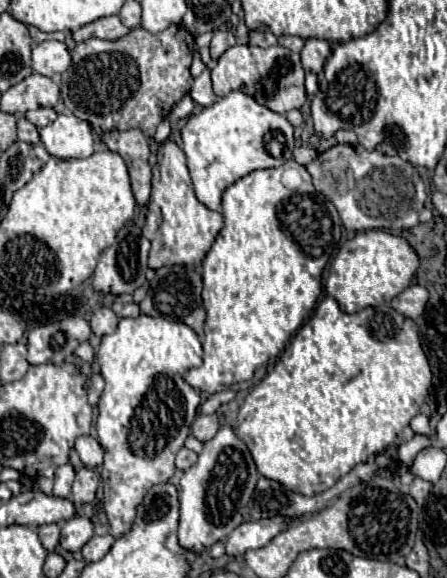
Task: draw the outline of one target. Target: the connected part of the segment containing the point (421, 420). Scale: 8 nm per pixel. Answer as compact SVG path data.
M418 414L412 418L410 422L410 428L416 432L416 434L430 434L430 426L428 426L428 418L424 414Z

